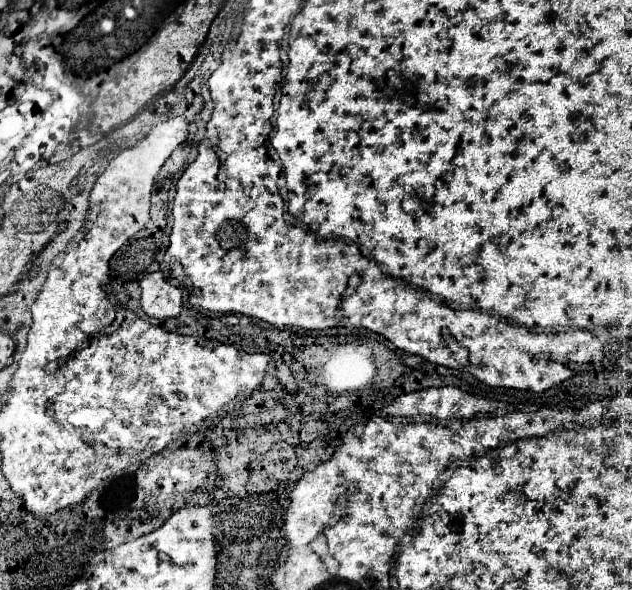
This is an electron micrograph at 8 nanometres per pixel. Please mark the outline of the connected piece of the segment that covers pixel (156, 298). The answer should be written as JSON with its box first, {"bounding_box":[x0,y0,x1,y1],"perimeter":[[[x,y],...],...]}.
{"bounding_box":[141,272,183,320],"perimeter":[[[161,272],[145,276],[141,282],[141,310],[157,320],[179,316],[183,308],[182,290],[171,286]]]}

